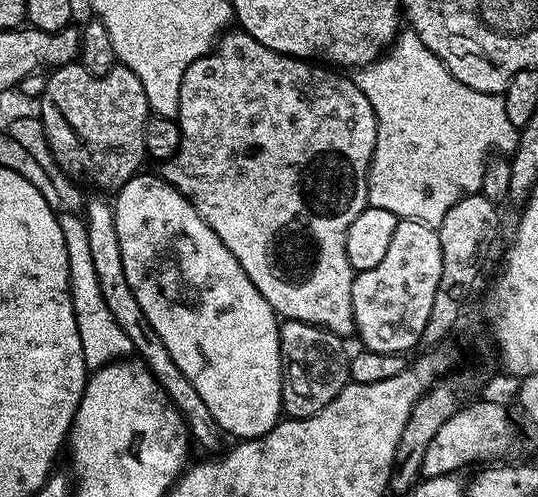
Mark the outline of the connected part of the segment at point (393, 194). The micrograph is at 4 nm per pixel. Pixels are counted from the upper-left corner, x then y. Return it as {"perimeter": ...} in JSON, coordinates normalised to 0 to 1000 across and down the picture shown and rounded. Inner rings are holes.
{"perimeter":[[[764,58],[745,60],[725,101],[667,137],[658,157],[665,179],[680,187],[680,203],[695,211],[699,229],[699,298],[684,342],[684,414],[725,421],[743,443],[773,441],[816,453],[836,412],[864,388],[890,386],[896,348],[916,310],[914,296],[924,296],[929,308],[950,308],[967,282],[963,258],[948,252],[948,235],[941,235],[935,197],[859,171]]]}

